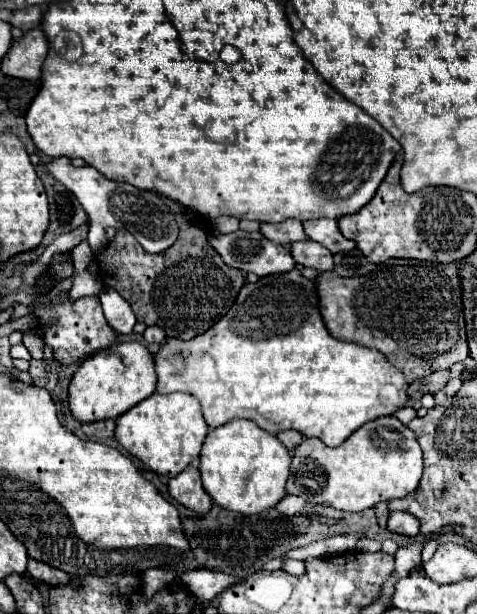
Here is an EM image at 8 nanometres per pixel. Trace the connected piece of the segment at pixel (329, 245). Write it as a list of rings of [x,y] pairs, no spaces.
[[[329,218],[307,220],[307,222],[303,222],[303,228],[305,228],[305,234],[309,240],[319,242],[327,250],[331,250],[333,254],[349,252],[355,248],[355,244],[351,240],[345,240],[343,234],[339,232],[337,220],[329,220]]]

